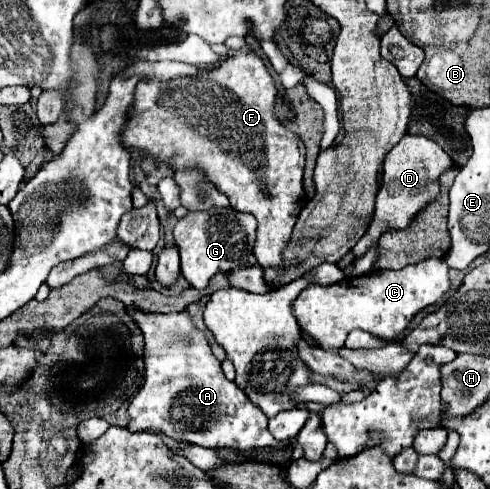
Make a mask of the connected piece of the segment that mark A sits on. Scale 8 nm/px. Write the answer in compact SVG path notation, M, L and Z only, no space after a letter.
M127 307L145 335L145 385L131 399L129 431L157 429L171 439L199 447L255 449L275 447L277 441L267 429L267 415L231 381L225 379L219 361L201 331L195 329L187 311L145 313Z

